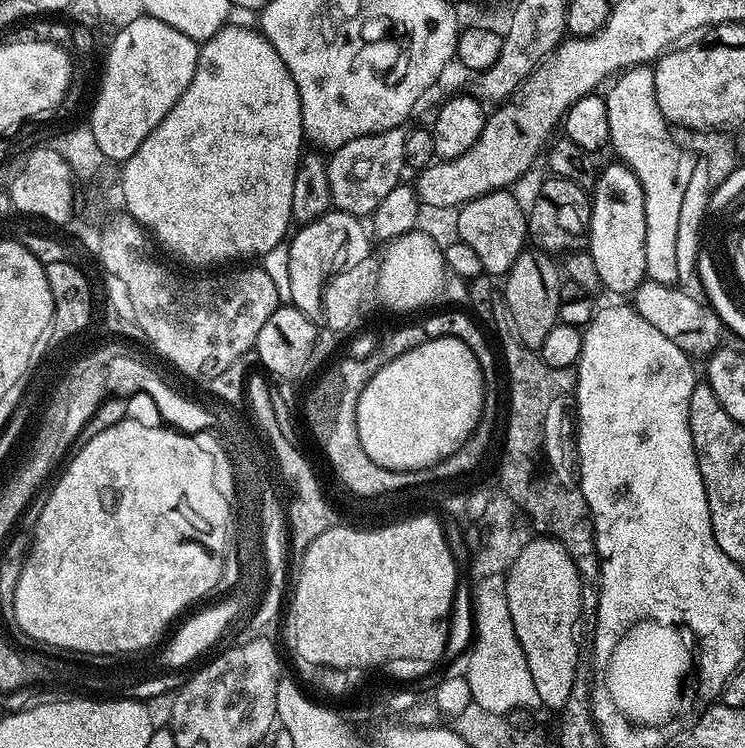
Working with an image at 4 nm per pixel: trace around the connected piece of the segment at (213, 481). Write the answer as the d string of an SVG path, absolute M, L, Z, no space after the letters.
M129 418L118 422L114 426L110 426L106 430L102 430L102 434L98 434L94 438L90 438L90 442L86 442L86 446L76 448L74 454L76 457L68 464L68 469L60 476L60 481L52 488L52 493L44 500L44 505L40 508L40 517L36 520L36 536L31 537L30 547L28 549L28 556L24 560L22 566L22 574L18 578L18 590L14 590L14 614L16 619L14 621L15 627L21 628L25 637L35 634L38 638L43 640L52 640L54 642L66 642L71 647L79 648L92 648L92 649L103 649L103 650L117 650L117 649L131 649L139 645L146 645L148 641L153 640L156 635L161 633L165 621L169 619L169 616L177 610L182 603L187 603L187 600L193 600L198 598L203 601L210 593L210 586L217 581L218 574L223 568L223 564L220 563L220 544L224 544L224 520L226 518L226 498L224 497L224 489L218 483L218 477L216 475L216 468L210 463L210 458L213 453L203 448L195 439L197 438L192 434L185 434L180 430L173 430L168 426L159 426L155 428L152 424L143 424L140 420L135 418Z

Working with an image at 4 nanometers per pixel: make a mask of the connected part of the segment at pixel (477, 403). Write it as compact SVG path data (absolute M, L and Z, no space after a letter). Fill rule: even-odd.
M453 336L426 338L420 345L391 357L389 364L376 368L360 391L364 401L358 402L358 431L364 436L363 447L376 456L374 462L388 471L413 472L432 467L454 454L464 440L478 426L484 410L484 379L478 366L478 358L462 342Z

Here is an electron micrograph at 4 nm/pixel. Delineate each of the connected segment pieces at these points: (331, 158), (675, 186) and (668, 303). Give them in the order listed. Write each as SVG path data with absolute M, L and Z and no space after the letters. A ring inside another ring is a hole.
M398 127L382 130L378 134L366 134L362 138L346 142L327 157L330 194L333 205L339 211L369 208L373 213L386 194L401 183L400 175L406 172L402 154L404 133L405 129Z
M641 66L638 68L626 68L611 81L611 84L612 89L610 89L609 92L606 92L606 95L604 96L604 101L606 102L606 114L610 118L610 134L608 135L608 138L611 147L616 147L616 152L620 155L617 157L632 169L632 173L636 175L638 182L644 191L644 209L646 210L646 270L648 272L678 272L677 243L678 230L680 229L678 226L678 214L682 210L682 198L686 194L686 185L690 183L690 174L694 174L694 166L697 161L686 149L679 148L679 146L672 141L671 134L668 133L668 131L670 131L670 125L668 121L665 120L662 110L658 106L658 98L654 94L654 71L651 67Z
M646 278L636 287L634 299L636 299L634 307L638 315L646 318L646 322L650 322L654 330L666 334L666 338L670 338L670 342L674 342L674 346L678 346L688 357L706 358L721 347L720 316L707 303L694 302L694 298L690 298L690 294L686 294L680 287Z

